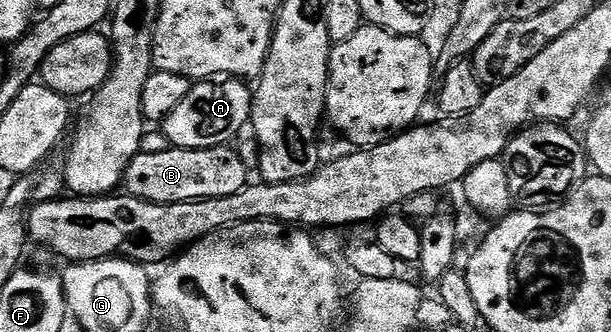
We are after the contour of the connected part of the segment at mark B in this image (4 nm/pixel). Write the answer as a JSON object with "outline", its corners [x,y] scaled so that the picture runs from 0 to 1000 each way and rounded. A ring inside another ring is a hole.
{"outline":[[[378,437],[352,440],[336,452],[290,452],[224,464],[206,506],[201,569],[218,596],[241,608],[322,608],[326,596],[383,590],[396,563],[408,557],[406,512],[399,488],[380,455]]]}

